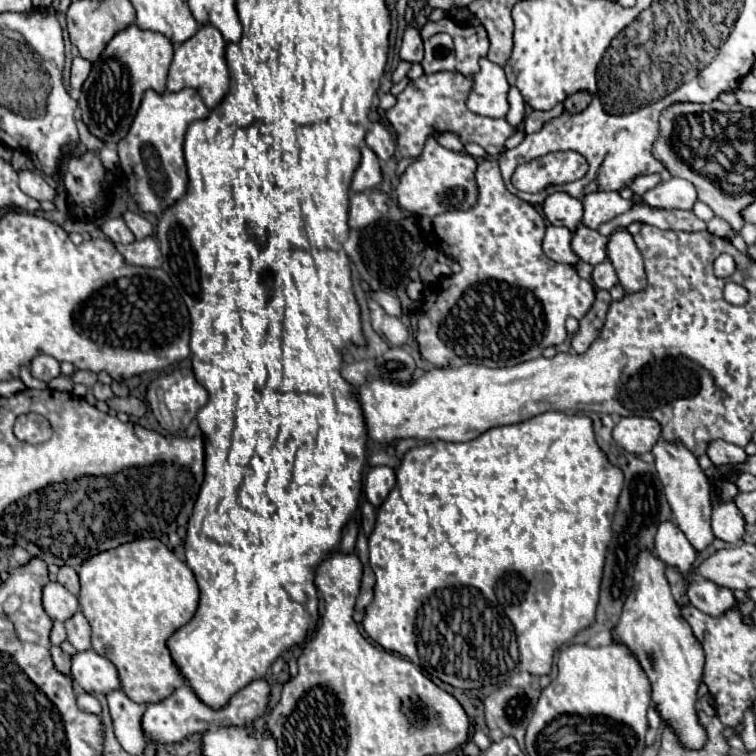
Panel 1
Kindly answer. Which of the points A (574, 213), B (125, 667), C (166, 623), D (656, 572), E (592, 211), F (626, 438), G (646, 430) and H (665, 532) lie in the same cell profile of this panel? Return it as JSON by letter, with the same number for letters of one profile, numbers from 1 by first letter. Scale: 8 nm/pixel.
{"A":1,"B":2,"C":2,"D":3,"E":4,"F":5,"G":5,"H":6}

